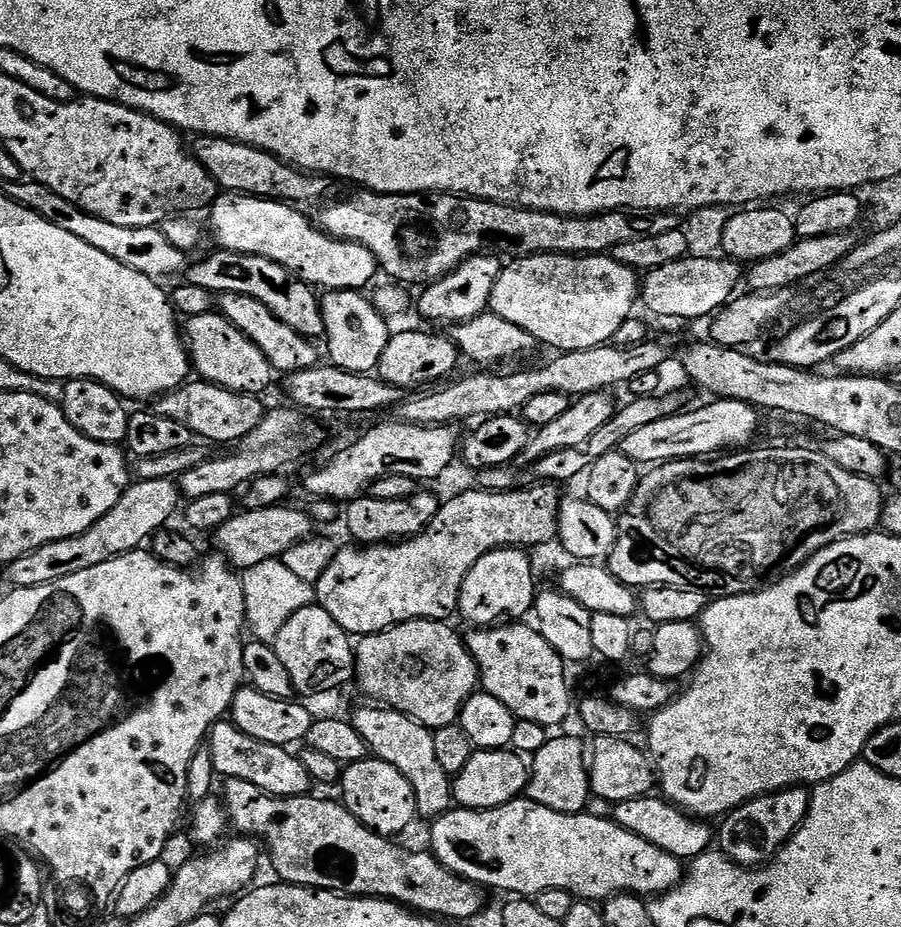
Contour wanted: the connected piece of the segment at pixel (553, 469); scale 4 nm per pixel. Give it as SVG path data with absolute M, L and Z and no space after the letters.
M671 390L654 398L637 396L629 401L621 412L619 409L613 414L610 422L606 422L606 426L602 426L598 434L591 436L580 448L567 448L562 452L553 452L551 456L545 456L539 462L533 463L536 464L532 468L533 474L537 476L535 479L540 482L561 482L560 480L572 480L575 476L583 477L594 462L598 462L606 454L617 451L625 438L629 434L634 434L634 430L639 430L641 426L650 426L650 422L658 422L667 416L675 416L686 408L683 394Z

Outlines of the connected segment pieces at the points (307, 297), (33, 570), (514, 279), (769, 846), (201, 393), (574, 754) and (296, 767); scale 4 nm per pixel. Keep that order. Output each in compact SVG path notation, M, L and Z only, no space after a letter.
M223 250L217 253L217 256L210 257L205 264L200 264L197 268L189 267L186 272L187 283L202 286L202 290L213 294L225 292L258 298L258 302L262 302L262 306L266 306L266 310L270 310L274 318L286 322L290 330L298 330L298 334L313 342L324 336L324 315L320 309L322 300L311 284L298 279L290 270L286 270L286 266L278 266L278 262L270 262L268 258Z
M137 479L129 483L122 498L118 498L114 510L110 510L110 514L106 514L98 523L90 526L90 530L74 538L40 546L38 550L7 565L9 585L12 588L46 586L50 582L70 578L70 574L90 570L90 566L102 566L102 562L110 562L127 552L143 549L152 537L167 525L164 523L175 514L176 507L178 512L181 507L180 500L182 504L182 493L173 481Z
M611 255L602 256L526 256L503 269L492 291L490 311L522 326L526 334L534 334L537 345L549 344L557 348L557 353L577 352L591 348L603 348L611 341L613 334L633 315L632 307L638 304L642 284L638 279L637 269L627 268Z
M803 787L784 788L781 792L772 792L769 796L759 796L736 808L723 817L724 824L718 828L718 848L729 856L741 868L763 868L776 859L785 844L796 835L808 813L810 796Z
M207 382L185 383L173 392L165 392L155 401L154 411L160 416L174 418L174 422L182 422L193 437L213 440L216 444L232 444L242 442L263 422L266 415L264 400L259 396L247 396L231 392L217 384Z
M572 736L548 738L545 745L530 760L527 799L571 816L583 813L588 800L593 799L590 768L586 763L586 744Z
M231 719L216 721L206 737L206 747L214 758L214 766L221 777L233 780L242 778L242 782L254 782L269 796L306 796L313 787L313 780L306 770L303 759L299 755L291 756L291 751L282 746L274 746L266 742L258 742L258 738L250 738Z

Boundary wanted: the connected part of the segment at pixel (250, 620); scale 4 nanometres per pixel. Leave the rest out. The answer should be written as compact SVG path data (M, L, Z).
M283 559L267 560L258 566L243 569L240 581L244 591L244 618L247 631L253 632L251 635L263 644L272 644L273 640L278 638L282 626L285 626L294 614L304 607L316 604L315 587L295 576L284 565Z

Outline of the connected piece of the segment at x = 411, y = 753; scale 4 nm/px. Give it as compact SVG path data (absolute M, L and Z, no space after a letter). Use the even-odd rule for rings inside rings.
M387 706L368 707L372 708L360 708L350 716L350 723L367 740L371 755L382 762L390 762L390 766L394 766L394 770L400 771L402 778L410 782L414 790L417 817L425 816L425 821L431 822L447 814L454 804L454 780L446 774L446 770L442 770L438 762L434 751L433 729L410 719L405 712L396 712Z

